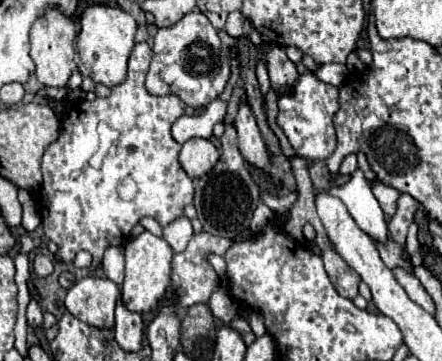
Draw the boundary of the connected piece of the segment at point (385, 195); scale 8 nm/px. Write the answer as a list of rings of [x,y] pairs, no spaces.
[[[376,181],[372,185],[372,191],[374,191],[374,197],[378,199],[378,203],[382,205],[382,211],[386,213],[386,217],[388,219],[394,217],[394,213],[396,213],[396,199],[398,199],[400,193],[394,187],[388,187],[388,185],[380,183],[380,181]]]

